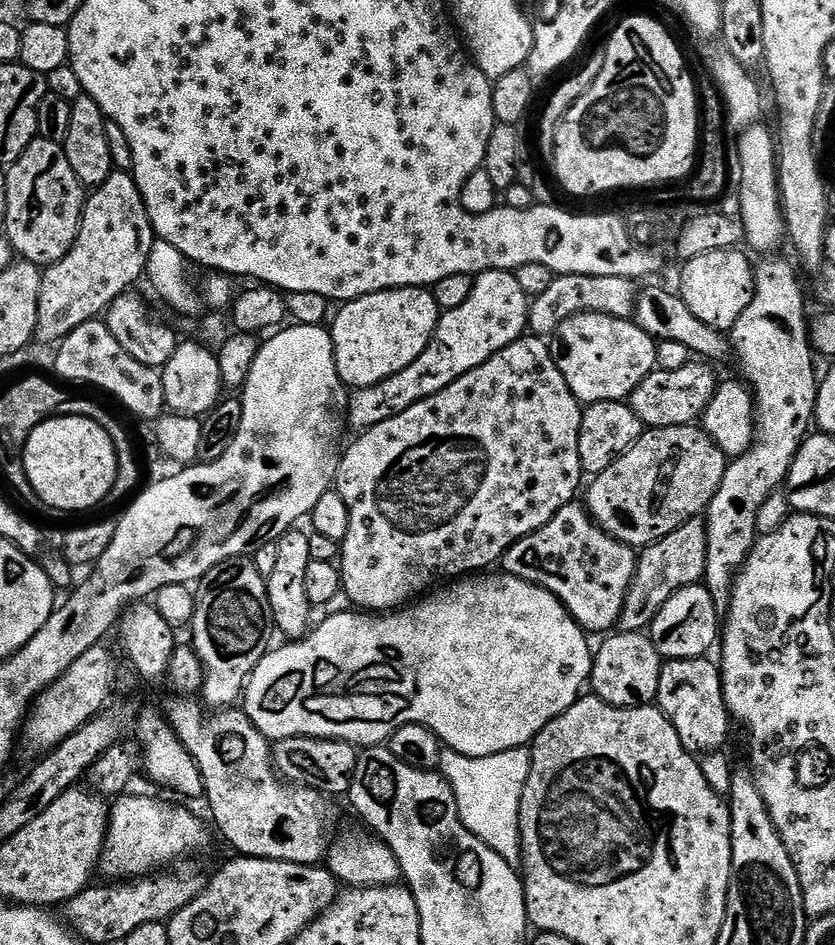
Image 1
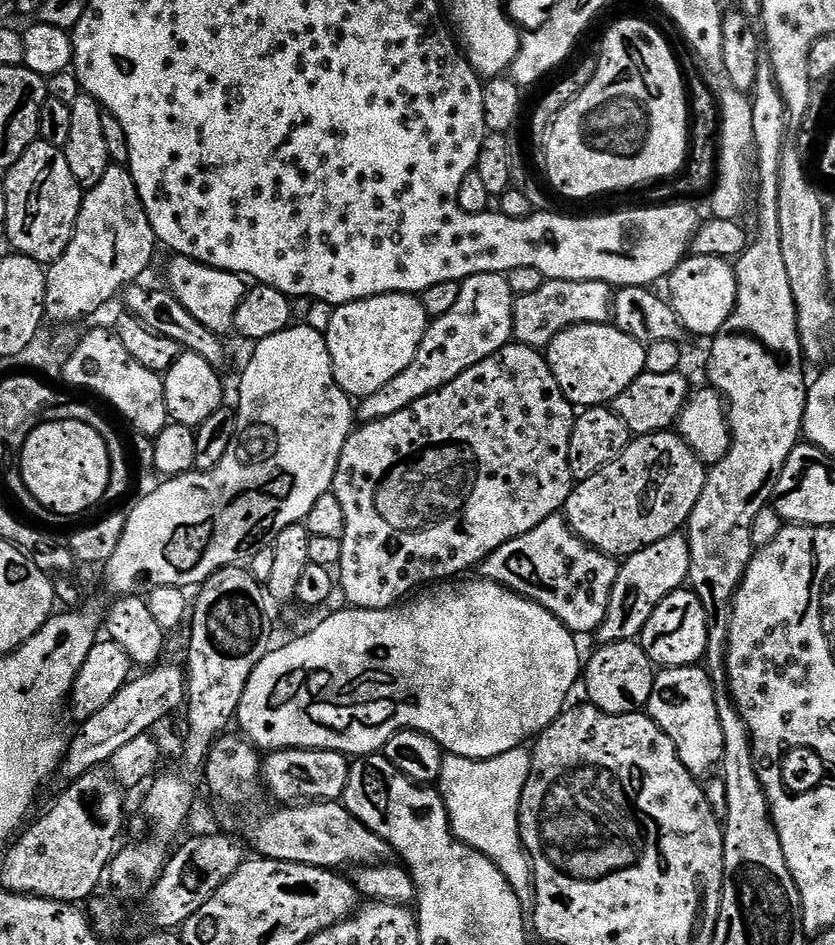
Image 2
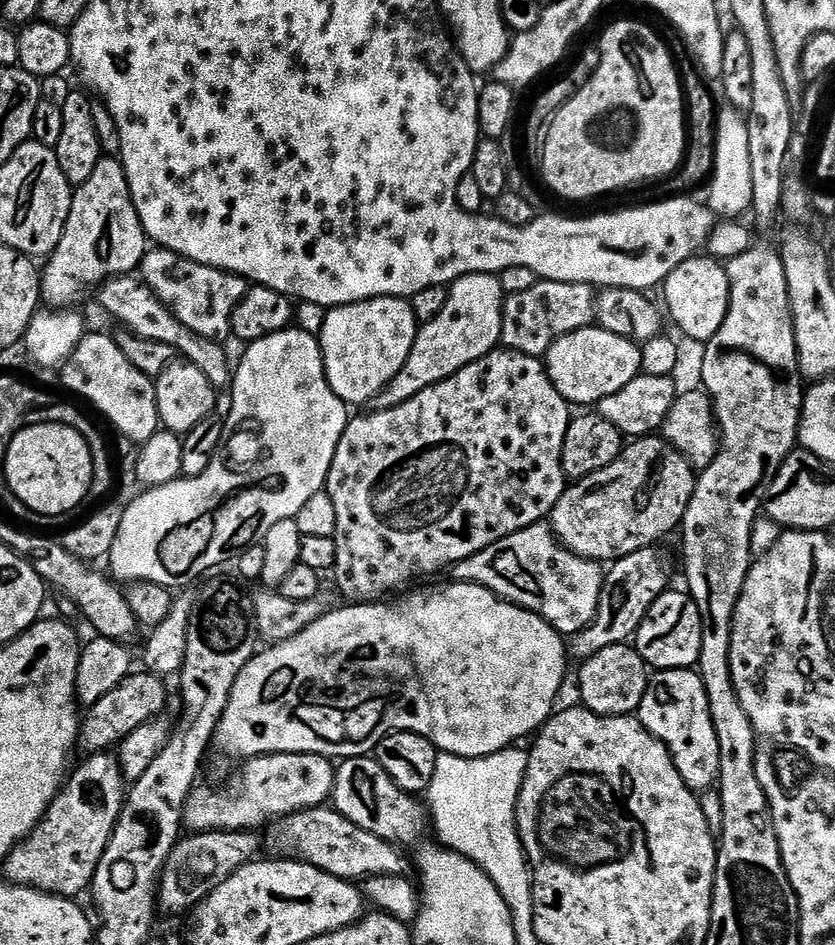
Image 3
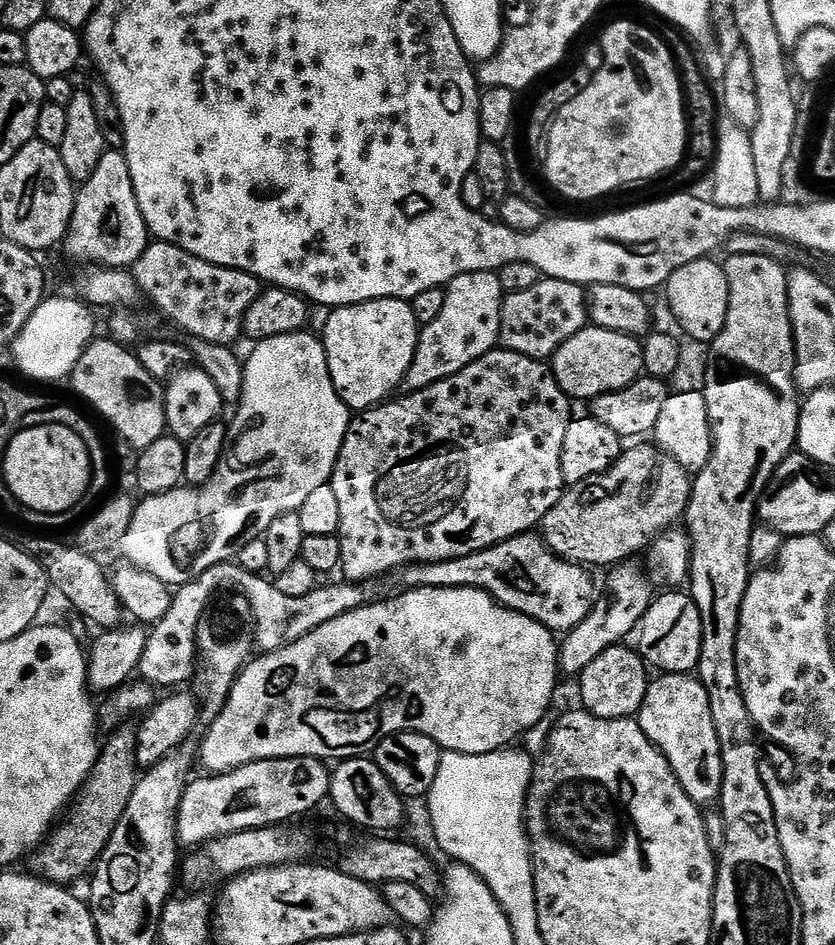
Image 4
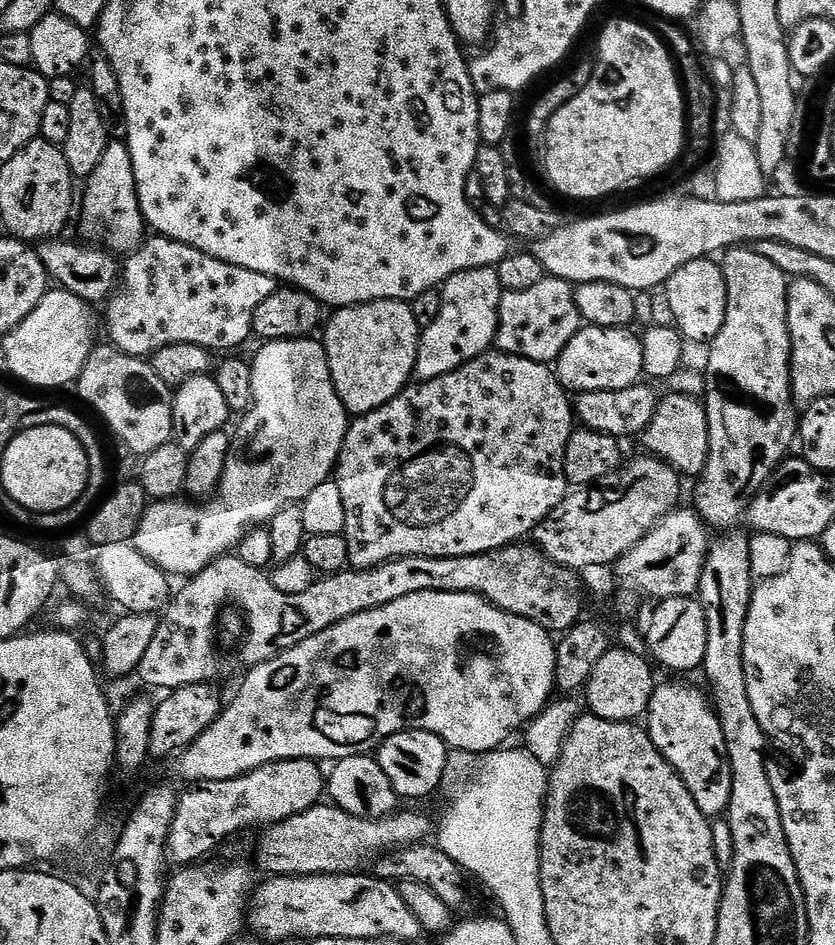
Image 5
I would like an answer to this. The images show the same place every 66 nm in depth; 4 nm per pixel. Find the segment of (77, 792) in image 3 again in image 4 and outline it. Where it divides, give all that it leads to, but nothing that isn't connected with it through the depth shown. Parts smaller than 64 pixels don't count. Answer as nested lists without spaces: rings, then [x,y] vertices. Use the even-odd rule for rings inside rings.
[[[120,727],[113,731],[113,736],[106,740],[103,745],[100,759],[96,761],[91,774],[84,782],[80,800],[80,832],[68,832],[64,836],[64,841],[60,844],[60,856],[48,856],[44,860],[43,879],[51,880],[53,884],[61,886],[71,885],[71,880],[76,880],[84,871],[91,869],[104,853],[104,847],[108,845],[108,839],[112,837],[112,831],[118,826],[126,806],[130,802],[130,794],[134,794],[136,782],[138,779],[138,742],[130,742],[126,732]]]

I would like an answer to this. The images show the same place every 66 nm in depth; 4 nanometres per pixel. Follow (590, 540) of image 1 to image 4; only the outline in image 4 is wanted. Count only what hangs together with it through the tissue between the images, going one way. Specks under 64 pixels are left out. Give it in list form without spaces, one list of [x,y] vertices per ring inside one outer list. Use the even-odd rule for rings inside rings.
[[[525,534],[462,558],[439,560],[433,564],[406,564],[399,569],[398,576],[400,576],[401,584],[399,587],[404,590],[409,588],[480,588],[492,595],[496,603],[534,618],[554,634],[567,634],[573,628],[577,628],[592,613],[597,603],[596,584],[588,572],[591,571],[587,567],[572,564],[557,556],[539,535]]]

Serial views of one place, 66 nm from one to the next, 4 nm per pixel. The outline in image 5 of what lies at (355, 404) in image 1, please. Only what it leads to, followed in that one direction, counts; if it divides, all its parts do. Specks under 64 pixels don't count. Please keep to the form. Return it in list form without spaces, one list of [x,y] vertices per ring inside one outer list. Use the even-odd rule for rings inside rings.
[[[467,268],[444,281],[439,289],[441,310],[438,318],[420,334],[416,351],[417,381],[442,378],[466,362],[483,356],[496,343],[502,289],[495,268]]]

